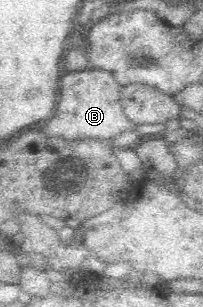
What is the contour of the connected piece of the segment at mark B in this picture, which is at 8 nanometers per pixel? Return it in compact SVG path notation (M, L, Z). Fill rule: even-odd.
M97 69L65 74L59 80L60 102L52 118L46 121L43 130L52 136L70 140L85 137L107 140L107 138L116 138L122 132L136 131L138 124L132 122L122 110L119 87L110 77L110 73Z

